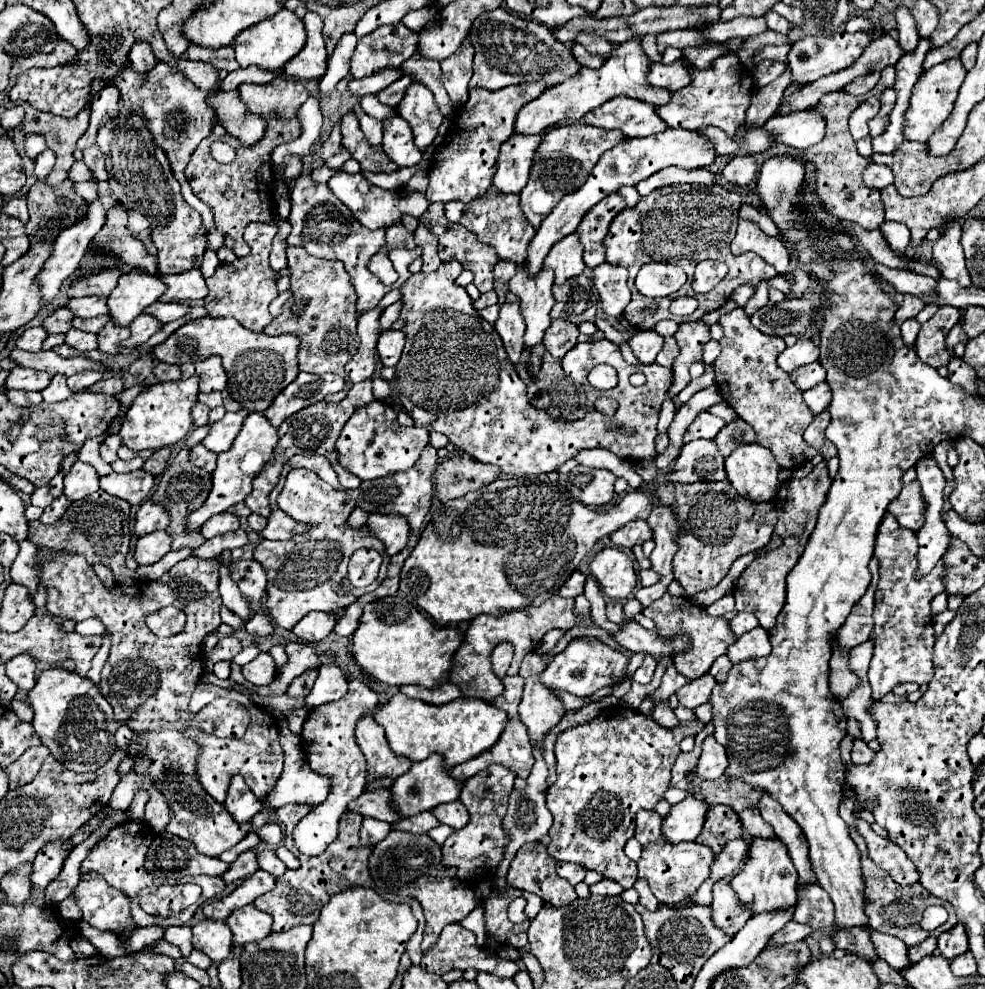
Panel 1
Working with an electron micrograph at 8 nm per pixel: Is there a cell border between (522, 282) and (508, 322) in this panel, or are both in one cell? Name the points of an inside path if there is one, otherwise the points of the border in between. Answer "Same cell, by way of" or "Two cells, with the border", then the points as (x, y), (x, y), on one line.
Two cells, with the border (509, 291), (516, 294), (519, 298), (520, 312), (525, 320), (523, 341), (526, 348)

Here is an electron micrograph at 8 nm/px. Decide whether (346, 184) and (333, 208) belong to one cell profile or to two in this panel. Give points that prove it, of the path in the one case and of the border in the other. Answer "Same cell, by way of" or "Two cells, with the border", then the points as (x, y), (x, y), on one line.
Two cells, with the border (328, 183), (330, 190), (336, 195), (336, 198), (339, 198), (351, 210), (354, 218), (362, 226), (367, 226), (370, 230), (385, 229)

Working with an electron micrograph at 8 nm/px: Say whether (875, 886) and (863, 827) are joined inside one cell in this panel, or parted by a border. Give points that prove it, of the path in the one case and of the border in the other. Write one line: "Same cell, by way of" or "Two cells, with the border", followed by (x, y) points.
Two cells, with the border (857, 830), (858, 834), (866, 841), (870, 858), (880, 868), (883, 868), (885, 873), (890, 874), (901, 885), (919, 883)

